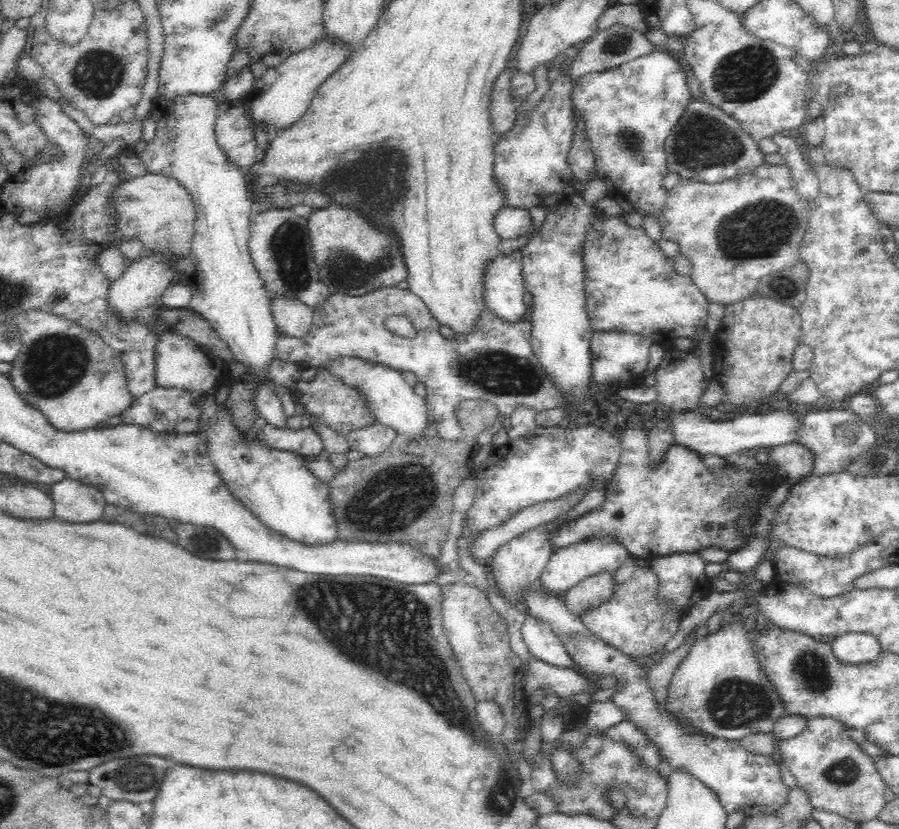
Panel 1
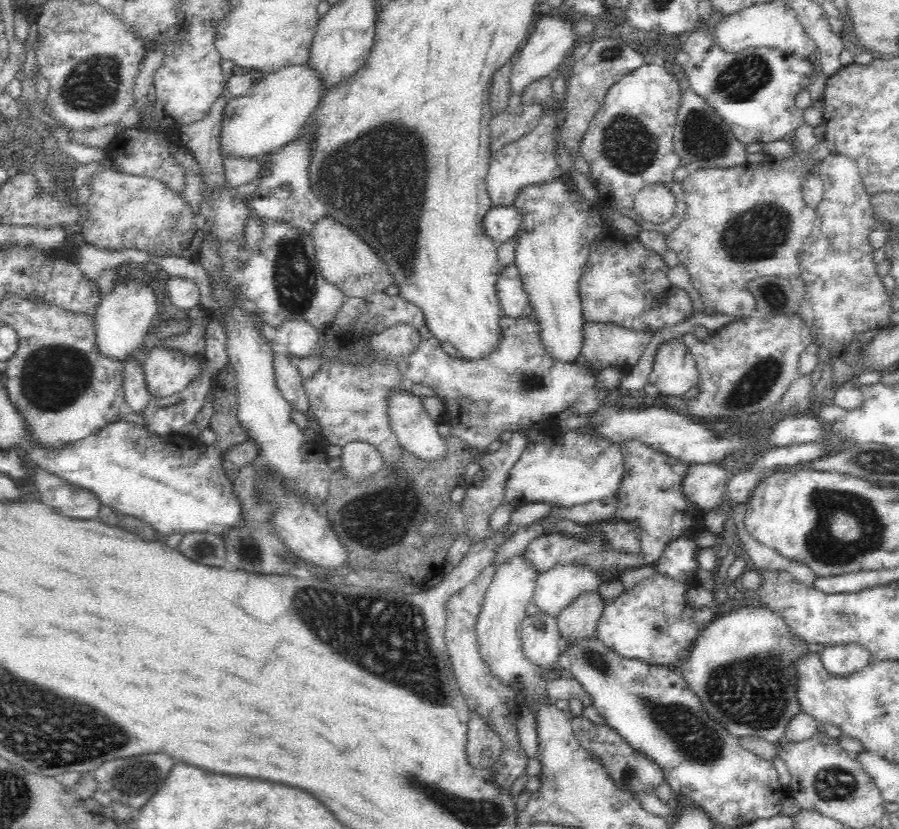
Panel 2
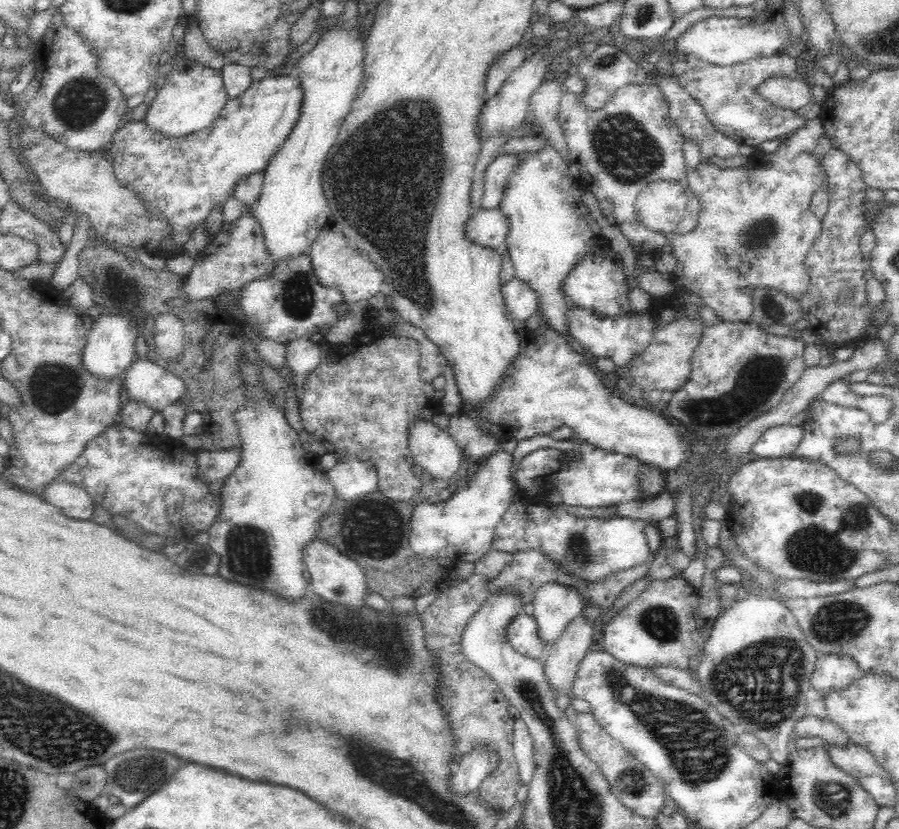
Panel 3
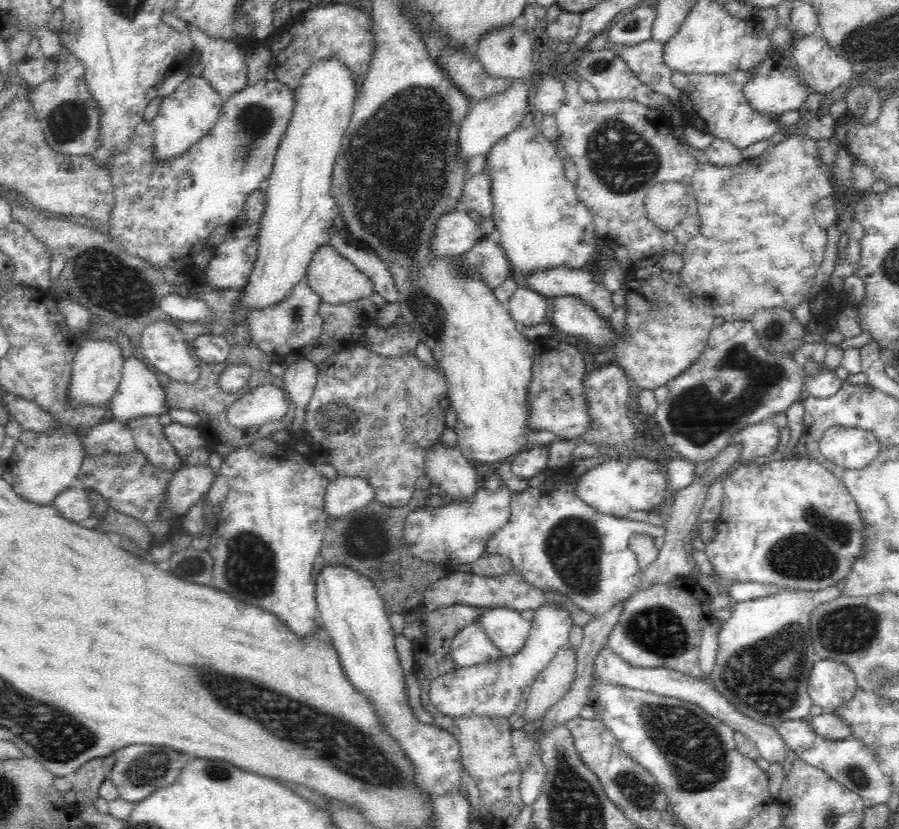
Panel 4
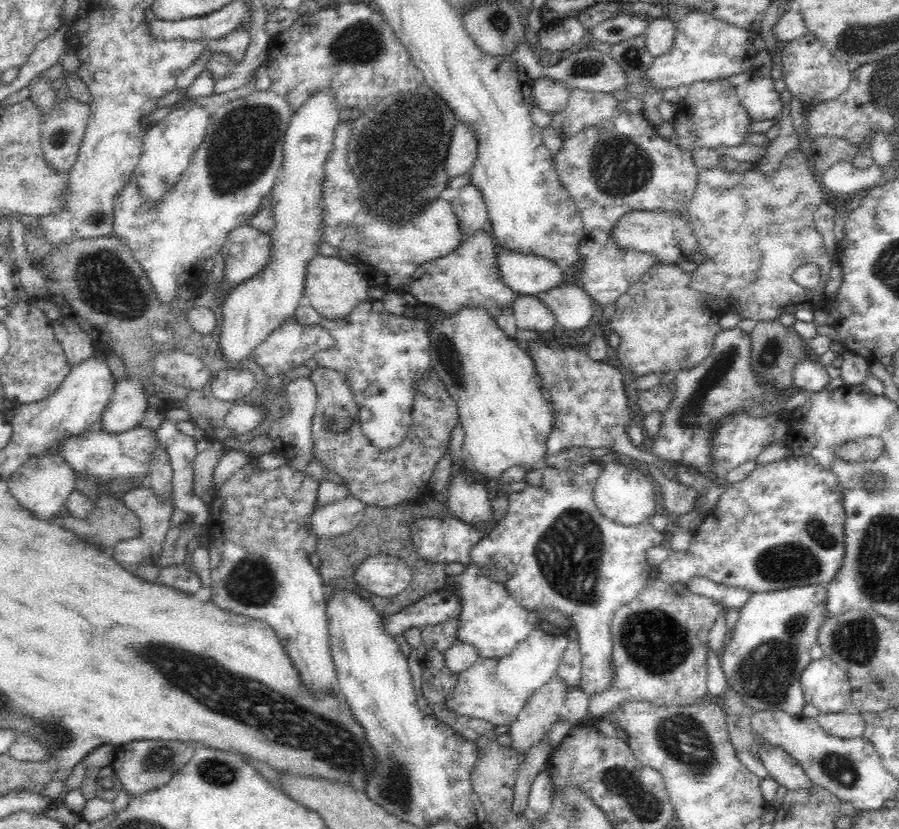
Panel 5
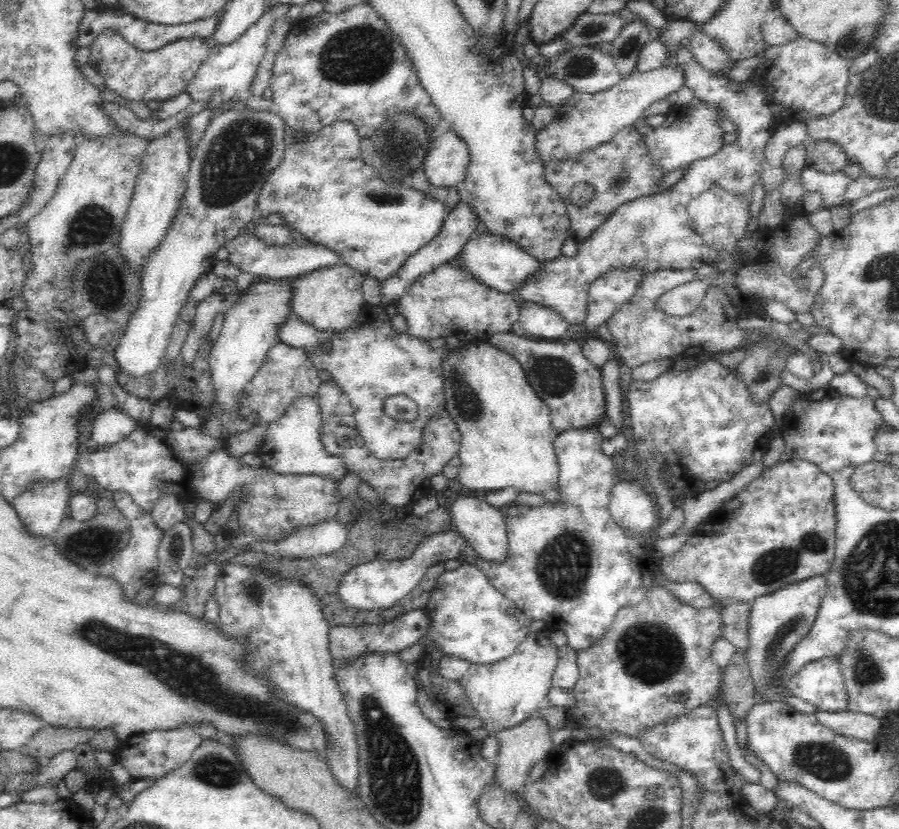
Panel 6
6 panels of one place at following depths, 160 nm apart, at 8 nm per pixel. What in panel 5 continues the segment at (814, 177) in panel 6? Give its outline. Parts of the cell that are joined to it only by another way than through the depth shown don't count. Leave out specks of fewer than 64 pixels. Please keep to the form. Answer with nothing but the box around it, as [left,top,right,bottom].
[819,160,882,194]

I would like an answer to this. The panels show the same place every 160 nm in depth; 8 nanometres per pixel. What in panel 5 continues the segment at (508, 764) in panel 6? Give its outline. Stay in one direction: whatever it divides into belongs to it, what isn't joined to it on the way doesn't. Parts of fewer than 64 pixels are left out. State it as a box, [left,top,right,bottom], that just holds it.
[508,671,569,756]

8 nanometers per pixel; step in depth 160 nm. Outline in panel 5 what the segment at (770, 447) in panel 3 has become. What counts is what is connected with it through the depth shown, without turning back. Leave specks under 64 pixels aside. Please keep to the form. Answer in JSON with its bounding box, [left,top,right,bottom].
[713,412,780,477]

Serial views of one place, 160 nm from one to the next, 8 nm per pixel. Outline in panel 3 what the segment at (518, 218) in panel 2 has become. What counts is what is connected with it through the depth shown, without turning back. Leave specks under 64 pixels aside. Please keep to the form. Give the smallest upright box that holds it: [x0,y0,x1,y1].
[466,206,510,248]

